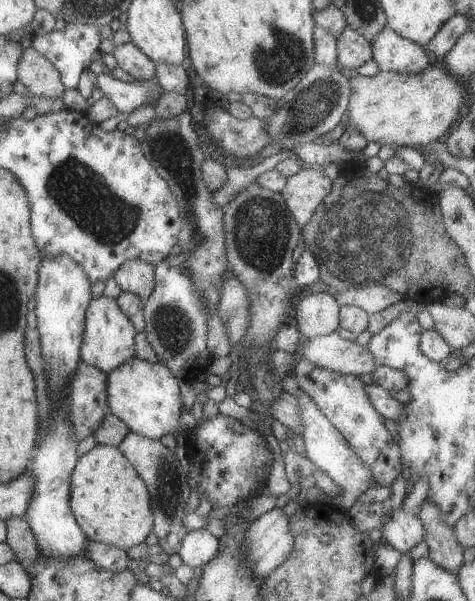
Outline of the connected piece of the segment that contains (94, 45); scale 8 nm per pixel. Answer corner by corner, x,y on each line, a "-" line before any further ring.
67,23
64,29
59,31
53,30
50,33
46,33
46,35
33,34
31,47
34,47
38,53
42,53
58,69
66,89
76,89
82,71
89,68
92,62
92,55
99,51
102,40
99,27

